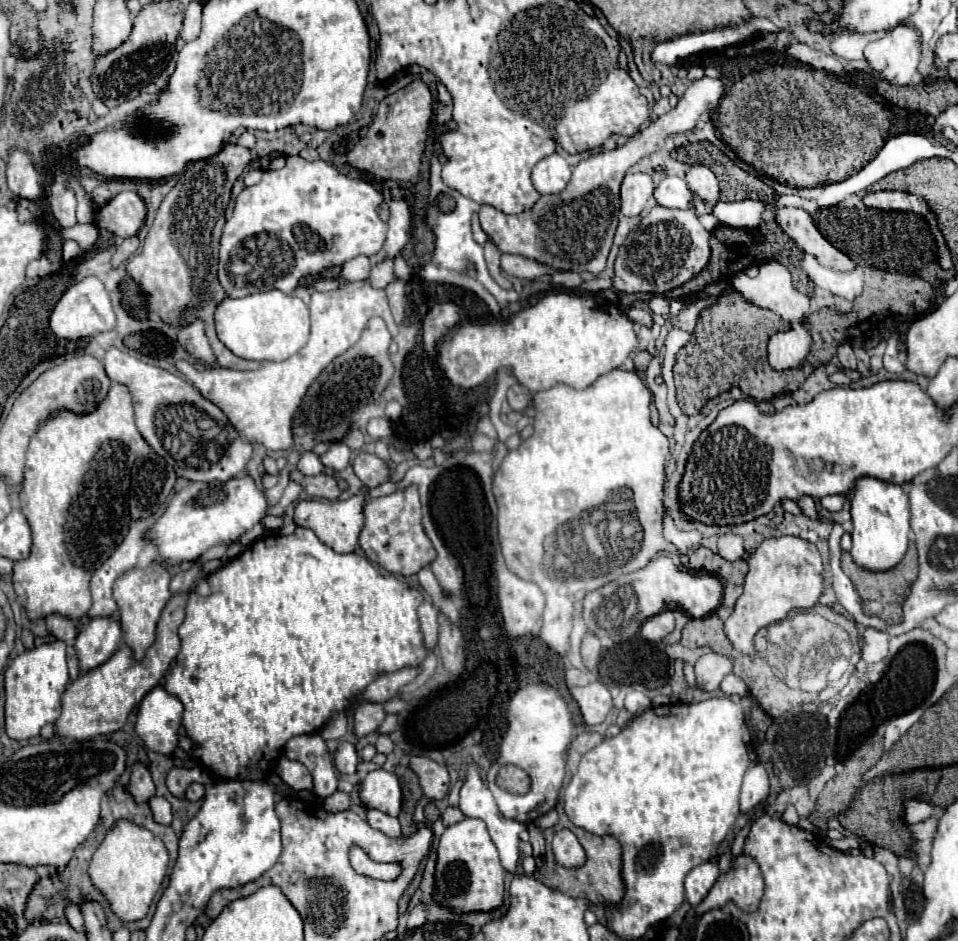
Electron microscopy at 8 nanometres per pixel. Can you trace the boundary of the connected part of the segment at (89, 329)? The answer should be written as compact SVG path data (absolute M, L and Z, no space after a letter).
M87 276L75 282L73 286L69 286L49 318L49 328L53 330L53 334L65 340L79 340L99 332L107 332L107 330L113 330L115 324L117 324L117 318L111 306L111 296L107 294L103 282L95 276Z

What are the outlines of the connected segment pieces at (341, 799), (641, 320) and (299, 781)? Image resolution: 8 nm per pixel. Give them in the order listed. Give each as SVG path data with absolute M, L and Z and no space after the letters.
M339 790L333 792L329 798L323 800L323 808L327 812L343 812L343 810L347 810L349 808L349 794L339 792Z
M631 306L631 308L627 310L627 316L629 316L633 322L637 322L637 324L645 324L645 326L649 326L649 324L653 322L653 318L651 318L649 312L639 310L639 308L635 308L635 306Z
M281 756L277 760L277 770L279 770L279 776L283 778L283 782L287 782L293 790L311 790L313 788L313 778L311 778L309 770L305 766L301 766L301 762L293 762L293 760L287 760L285 756Z

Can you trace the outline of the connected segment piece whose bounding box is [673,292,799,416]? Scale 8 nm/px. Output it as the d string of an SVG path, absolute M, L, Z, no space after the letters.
M723 292L721 300L701 314L697 330L693 332L687 346L679 350L673 366L677 402L683 414L697 414L709 398L727 392L731 386L739 386L743 394L757 402L771 400L777 394L793 390L799 384L795 380L795 372L773 370L765 354L771 334L783 328L783 320L773 312L747 304L739 292Z

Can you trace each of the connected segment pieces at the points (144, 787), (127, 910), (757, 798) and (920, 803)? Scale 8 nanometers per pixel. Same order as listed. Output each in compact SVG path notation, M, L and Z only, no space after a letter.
M141 764L133 766L133 774L131 774L127 790L135 802L149 802L149 798L155 796L155 784L145 766L141 766Z
M121 820L109 830L105 840L93 854L89 864L89 878L109 902L113 914L123 922L133 922L145 918L145 914L149 912L149 906L167 874L167 864L167 848L157 836L153 836L145 828L135 826L129 820Z
M763 764L753 766L743 780L741 788L741 814L747 814L761 806L769 796L769 776Z
M911 798L911 800L905 800L905 820L907 824L919 824L931 816L939 816L941 810L935 808L933 804L925 802L925 800L917 800L917 798Z

